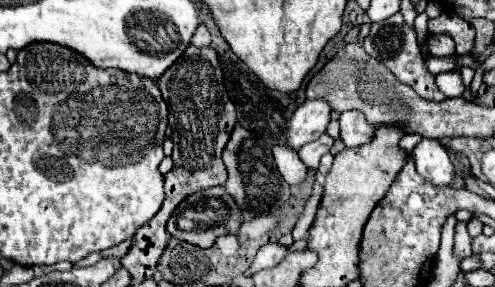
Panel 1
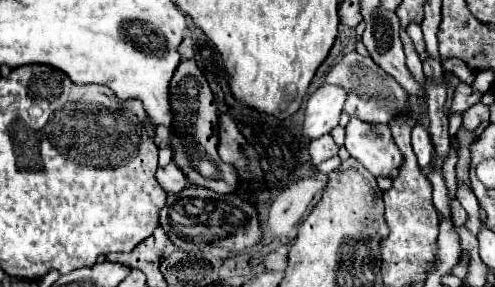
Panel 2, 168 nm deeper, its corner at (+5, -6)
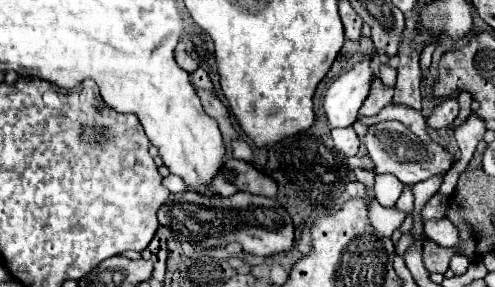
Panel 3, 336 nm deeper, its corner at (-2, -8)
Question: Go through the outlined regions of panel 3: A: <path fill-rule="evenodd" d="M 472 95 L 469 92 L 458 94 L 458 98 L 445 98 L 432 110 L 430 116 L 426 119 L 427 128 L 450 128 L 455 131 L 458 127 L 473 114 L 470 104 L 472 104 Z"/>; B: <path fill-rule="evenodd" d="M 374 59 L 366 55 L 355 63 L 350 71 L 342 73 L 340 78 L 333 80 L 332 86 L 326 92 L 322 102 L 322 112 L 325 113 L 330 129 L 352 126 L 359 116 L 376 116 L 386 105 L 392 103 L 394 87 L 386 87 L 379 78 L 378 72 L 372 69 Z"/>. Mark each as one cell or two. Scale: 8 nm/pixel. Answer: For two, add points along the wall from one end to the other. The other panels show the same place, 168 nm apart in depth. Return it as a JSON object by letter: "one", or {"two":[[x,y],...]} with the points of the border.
{"A":{"two":[[455,99],[458,104],[458,113],[450,126]]},"B":{"two":[[377,74],[371,82],[368,95],[359,107],[359,115]]}}

